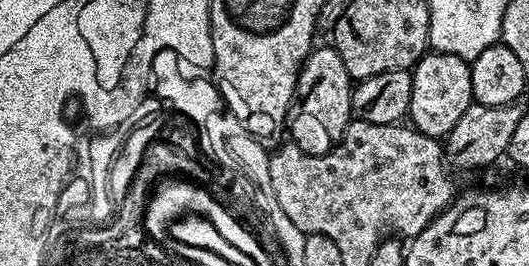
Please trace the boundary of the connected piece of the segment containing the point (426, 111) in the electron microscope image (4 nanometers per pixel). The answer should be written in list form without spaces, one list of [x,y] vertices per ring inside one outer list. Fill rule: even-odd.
[[[427,52],[411,70],[411,79],[413,96],[409,111],[410,125],[430,138],[446,139],[465,110],[473,103],[469,62],[455,55]]]

